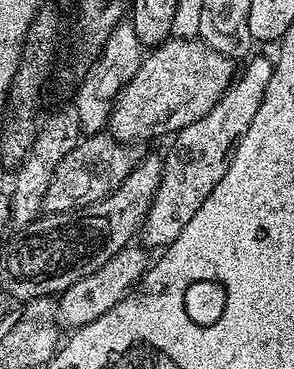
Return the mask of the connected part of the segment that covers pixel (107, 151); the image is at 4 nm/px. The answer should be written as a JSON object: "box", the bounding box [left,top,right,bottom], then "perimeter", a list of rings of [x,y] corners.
{"box":[43,131,136,213],"perimeter":[[[106,131],[83,136],[78,146],[64,155],[64,163],[56,167],[56,175],[52,175],[52,183],[48,183],[48,195],[44,195],[43,210],[46,213],[67,213],[116,192],[136,164],[136,156],[130,149],[133,148],[129,144],[115,141]]]}

